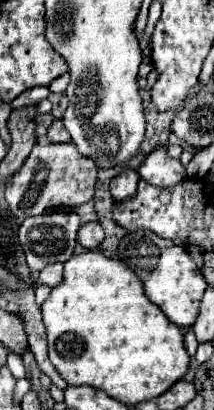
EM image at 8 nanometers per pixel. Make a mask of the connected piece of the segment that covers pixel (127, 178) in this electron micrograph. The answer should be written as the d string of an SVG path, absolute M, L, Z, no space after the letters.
M124 169L122 173L118 173L116 177L110 179L110 193L116 201L124 201L130 199L136 193L140 175L134 169Z

